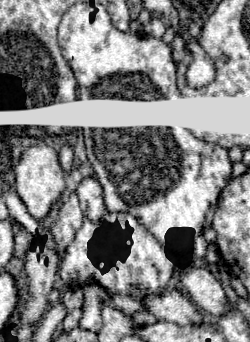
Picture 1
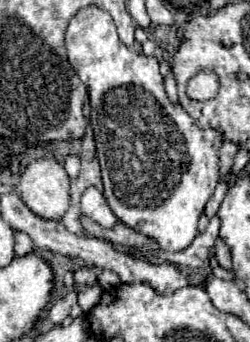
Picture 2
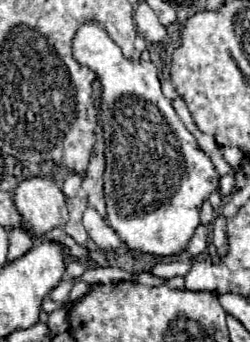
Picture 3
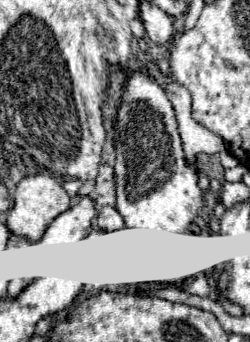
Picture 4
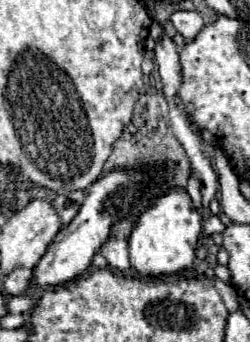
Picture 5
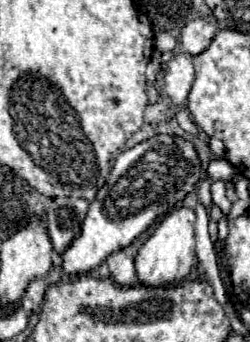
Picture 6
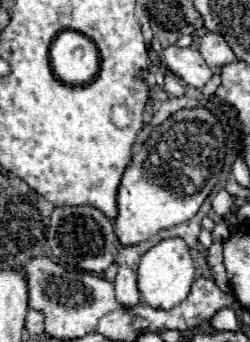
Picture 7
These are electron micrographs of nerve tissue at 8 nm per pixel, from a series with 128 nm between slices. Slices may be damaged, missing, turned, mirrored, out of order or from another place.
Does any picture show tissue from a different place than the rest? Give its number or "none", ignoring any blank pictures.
none

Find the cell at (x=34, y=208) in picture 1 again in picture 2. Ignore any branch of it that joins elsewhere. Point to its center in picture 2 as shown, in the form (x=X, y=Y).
(x=45, y=189)

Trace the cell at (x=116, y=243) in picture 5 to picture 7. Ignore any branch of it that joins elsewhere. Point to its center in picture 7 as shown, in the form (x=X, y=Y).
(x=126, y=284)

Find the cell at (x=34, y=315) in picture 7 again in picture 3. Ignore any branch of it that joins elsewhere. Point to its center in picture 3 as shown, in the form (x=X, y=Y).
(x=19, y=242)

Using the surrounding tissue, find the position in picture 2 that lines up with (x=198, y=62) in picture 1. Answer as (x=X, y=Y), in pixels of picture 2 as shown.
(x=198, y=73)

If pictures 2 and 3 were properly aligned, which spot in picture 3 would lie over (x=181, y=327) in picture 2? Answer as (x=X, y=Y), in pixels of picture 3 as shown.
(x=184, y=326)

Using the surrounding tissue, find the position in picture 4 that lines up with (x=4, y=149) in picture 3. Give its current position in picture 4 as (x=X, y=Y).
(x=0, y=128)

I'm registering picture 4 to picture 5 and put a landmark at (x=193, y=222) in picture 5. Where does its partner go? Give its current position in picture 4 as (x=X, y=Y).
(x=189, y=200)

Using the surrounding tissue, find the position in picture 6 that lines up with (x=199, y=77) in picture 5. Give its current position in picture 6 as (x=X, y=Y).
(x=203, y=83)

